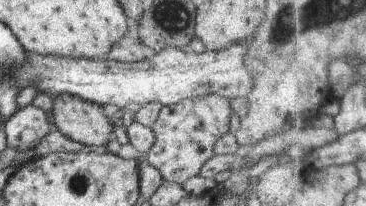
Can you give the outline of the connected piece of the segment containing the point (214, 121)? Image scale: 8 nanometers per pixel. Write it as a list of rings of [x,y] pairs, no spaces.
[[[202,95],[179,100],[172,106],[161,106],[157,118],[151,126],[155,139],[153,145],[144,154],[144,160],[161,174],[164,181],[182,184],[190,176],[199,174],[202,165],[213,155],[212,147],[217,139],[227,132],[230,115],[228,99],[218,95]]]

